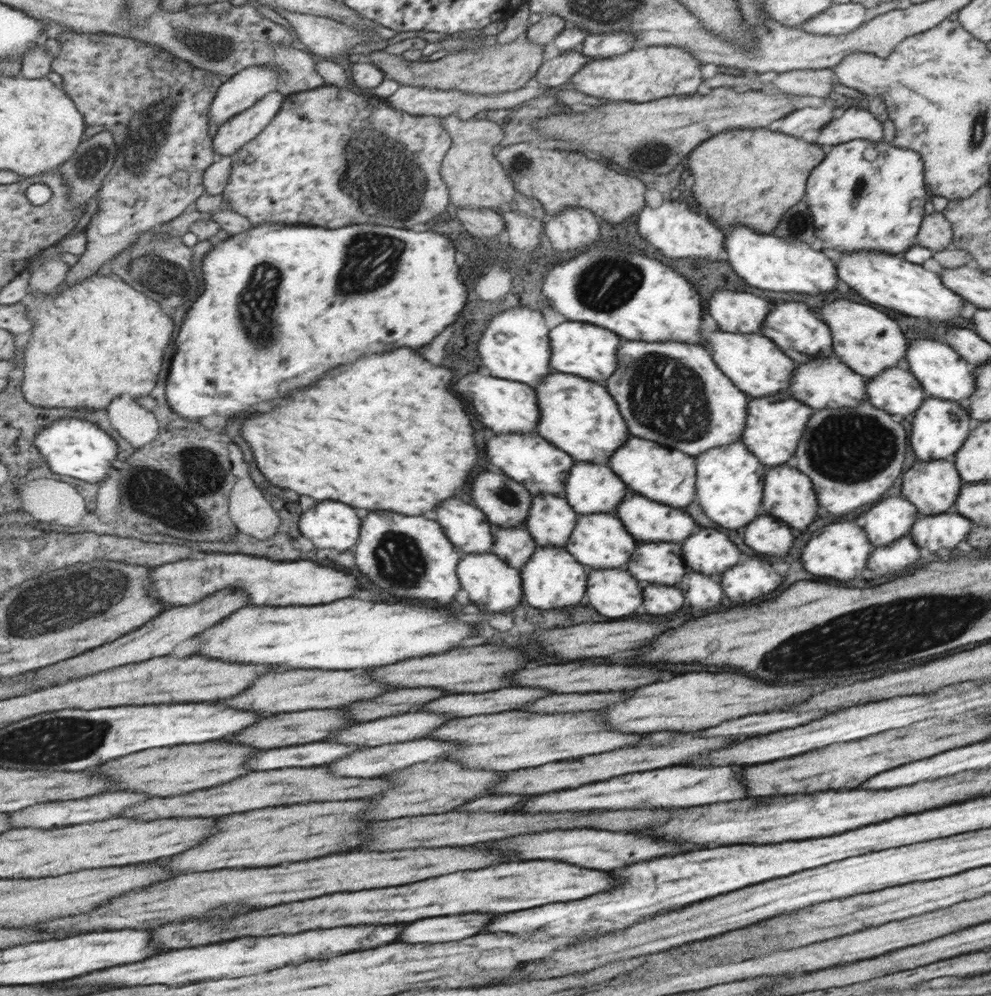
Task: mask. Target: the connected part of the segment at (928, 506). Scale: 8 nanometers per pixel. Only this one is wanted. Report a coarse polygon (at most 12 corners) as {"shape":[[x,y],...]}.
{"shape":[[952,459],[916,460],[901,494],[922,514],[952,511],[964,485]]}

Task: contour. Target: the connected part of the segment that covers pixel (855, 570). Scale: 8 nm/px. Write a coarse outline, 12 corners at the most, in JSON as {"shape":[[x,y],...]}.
{"shape":[[852,522],[822,524],[801,553],[820,578],[866,572],[874,546]]}

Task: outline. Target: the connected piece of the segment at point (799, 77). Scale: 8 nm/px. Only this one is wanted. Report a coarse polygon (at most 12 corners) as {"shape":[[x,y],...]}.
{"shape":[[834,71],[779,73],[775,90],[825,98],[833,92]]}

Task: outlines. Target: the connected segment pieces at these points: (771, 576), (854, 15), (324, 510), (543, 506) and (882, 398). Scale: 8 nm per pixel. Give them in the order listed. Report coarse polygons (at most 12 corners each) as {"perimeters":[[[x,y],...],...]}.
{"perimeters":[[[758,558],[718,578],[733,604],[770,598],[784,578]],[[834,3],[798,27],[846,35],[873,18],[860,4]],[[320,502],[302,532],[319,550],[356,548],[360,518],[344,502]],[[536,494],[525,526],[537,546],[565,547],[578,517],[565,496]],[[905,365],[870,378],[868,402],[903,417],[928,397]]]}

